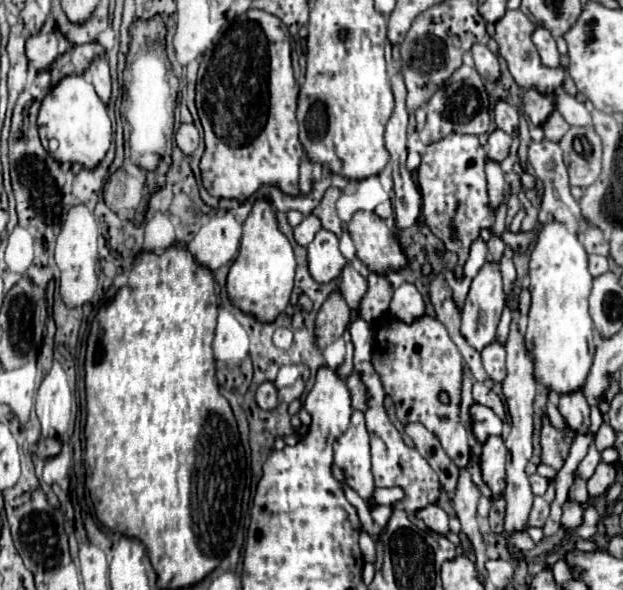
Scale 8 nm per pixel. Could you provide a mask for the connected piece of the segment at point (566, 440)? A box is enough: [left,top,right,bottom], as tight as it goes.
[541,420,575,470]

